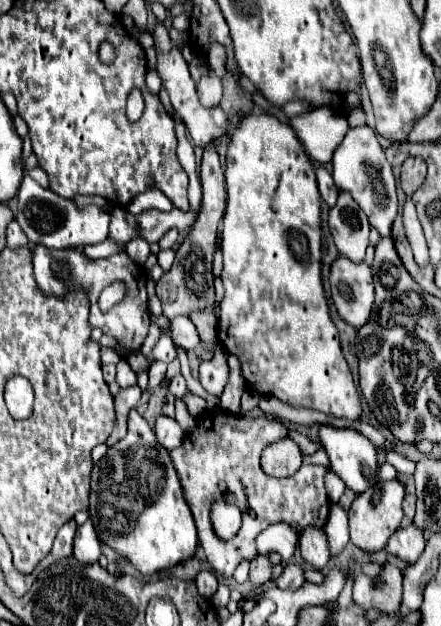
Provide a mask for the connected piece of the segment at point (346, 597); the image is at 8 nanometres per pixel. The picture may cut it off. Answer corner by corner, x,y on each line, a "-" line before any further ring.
345,584
343,591
341,592
339,598
335,602
329,602
324,605
327,609
333,609
337,605
341,605
342,607
347,607
353,601
352,597
352,584

